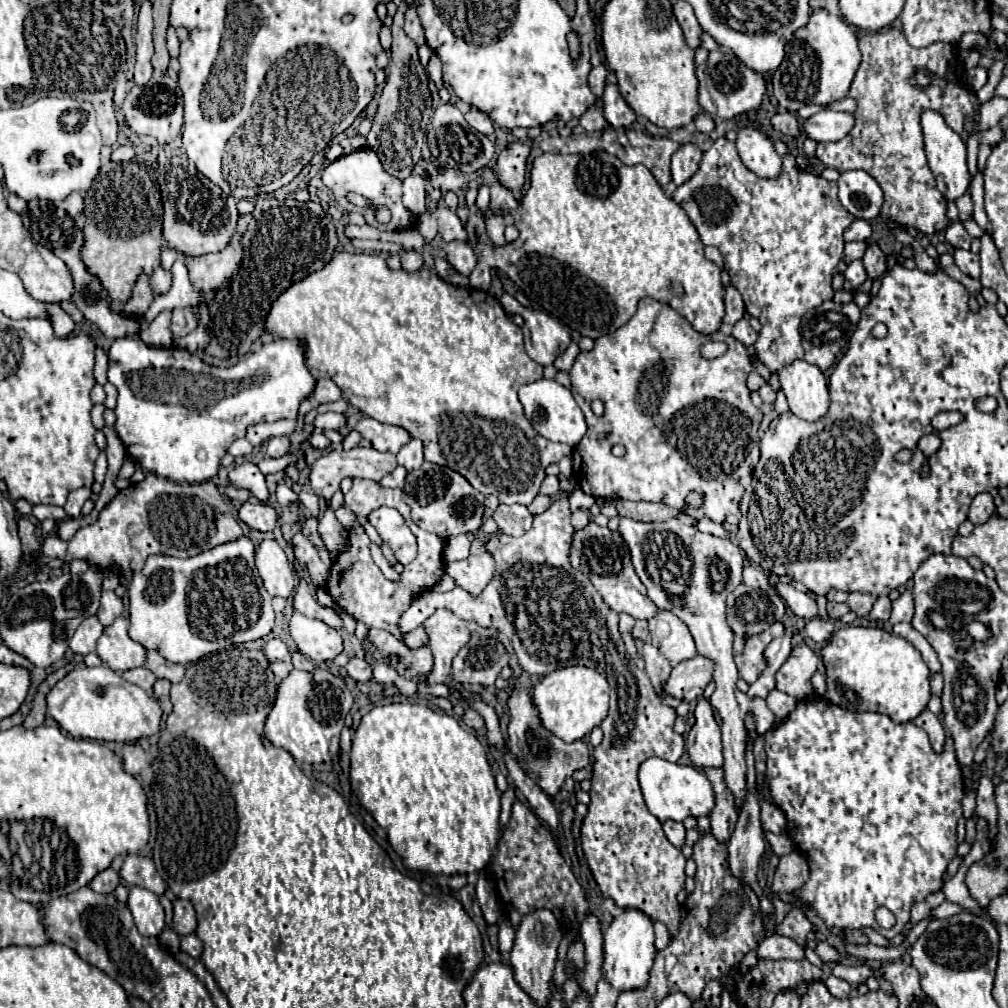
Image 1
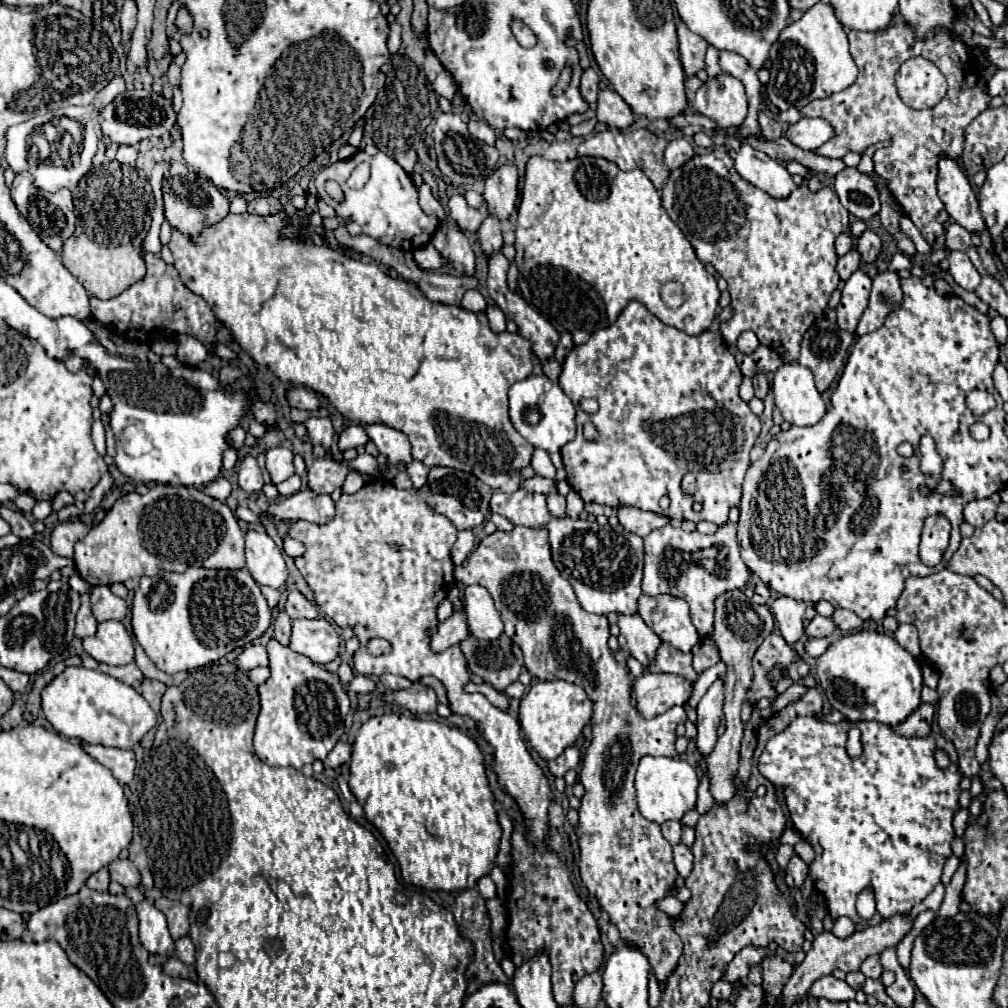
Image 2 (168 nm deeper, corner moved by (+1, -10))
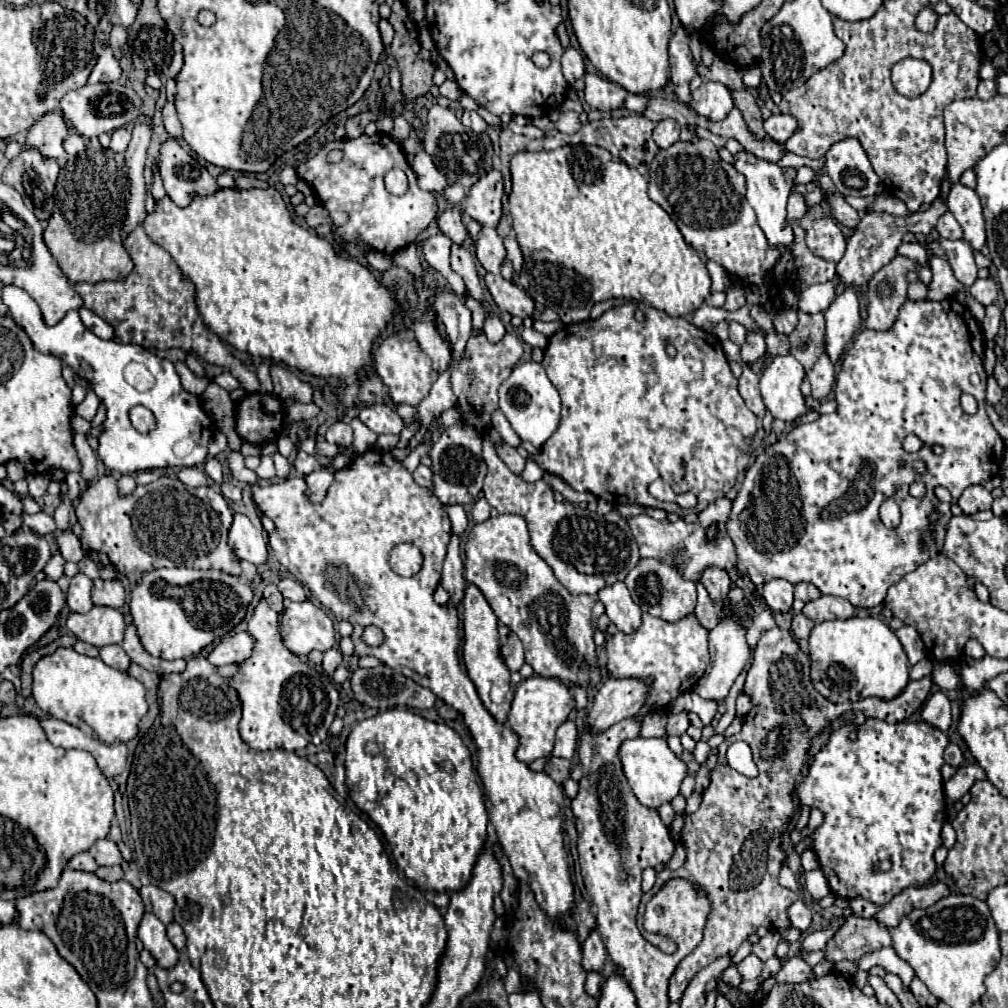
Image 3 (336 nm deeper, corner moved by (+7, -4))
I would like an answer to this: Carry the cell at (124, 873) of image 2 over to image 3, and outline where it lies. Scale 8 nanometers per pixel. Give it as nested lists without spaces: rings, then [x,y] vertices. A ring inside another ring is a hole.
[[[109,837],[99,839],[97,843],[93,843],[93,847],[89,849],[89,853],[97,861],[97,865],[121,865],[123,863],[119,847]]]

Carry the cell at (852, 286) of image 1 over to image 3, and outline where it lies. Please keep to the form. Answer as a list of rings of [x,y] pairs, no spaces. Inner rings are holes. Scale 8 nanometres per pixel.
[[[845,287],[825,311],[825,321],[827,321],[827,355],[831,363],[837,363],[847,343],[855,337],[855,333],[861,327],[857,291]]]

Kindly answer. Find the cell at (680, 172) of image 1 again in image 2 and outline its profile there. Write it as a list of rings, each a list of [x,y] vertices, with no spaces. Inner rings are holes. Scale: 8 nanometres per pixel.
[[[679,137],[675,141],[669,141],[665,149],[665,165],[671,169],[679,169],[679,165],[685,165],[693,155],[693,147],[683,137]]]

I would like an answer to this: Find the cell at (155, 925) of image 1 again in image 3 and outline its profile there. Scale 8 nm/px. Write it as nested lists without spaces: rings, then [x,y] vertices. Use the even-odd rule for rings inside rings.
[[[145,913],[141,925],[139,925],[139,939],[143,941],[143,947],[155,957],[157,965],[163,969],[175,967],[179,961],[179,951],[173,947],[173,943],[167,939],[165,925],[151,913]]]

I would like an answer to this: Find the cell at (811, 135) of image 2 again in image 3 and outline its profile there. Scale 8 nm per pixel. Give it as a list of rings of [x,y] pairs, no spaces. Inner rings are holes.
[[[771,115],[769,119],[765,119],[763,129],[767,135],[771,135],[773,141],[777,143],[785,143],[797,129],[797,121],[791,115]]]

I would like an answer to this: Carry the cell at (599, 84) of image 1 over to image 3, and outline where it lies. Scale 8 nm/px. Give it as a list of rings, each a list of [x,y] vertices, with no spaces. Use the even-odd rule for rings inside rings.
[[[567,47],[567,49],[563,51],[561,65],[563,65],[563,75],[565,75],[565,79],[567,79],[569,85],[571,85],[575,79],[579,79],[579,77],[585,75],[583,57],[581,57],[581,53],[575,51],[573,47]]]

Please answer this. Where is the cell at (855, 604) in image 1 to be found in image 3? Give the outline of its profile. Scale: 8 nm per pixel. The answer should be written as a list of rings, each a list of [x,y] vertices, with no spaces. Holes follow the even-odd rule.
[[[821,595],[819,599],[805,603],[803,615],[809,617],[813,623],[821,623],[829,619],[849,619],[853,617],[853,605],[841,597]]]

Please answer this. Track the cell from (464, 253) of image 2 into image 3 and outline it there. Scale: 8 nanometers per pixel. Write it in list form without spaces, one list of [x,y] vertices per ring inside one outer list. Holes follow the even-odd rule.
[[[455,203],[455,205],[447,207],[447,209],[441,213],[441,217],[437,219],[441,231],[443,231],[453,243],[457,243],[457,245],[463,245],[463,241],[465,241],[465,237],[467,237],[461,211],[463,211],[461,205]]]

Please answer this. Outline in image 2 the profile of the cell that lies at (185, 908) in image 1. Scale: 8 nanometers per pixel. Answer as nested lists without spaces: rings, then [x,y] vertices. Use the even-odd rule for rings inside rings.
[[[161,897],[161,899],[155,901],[155,907],[159,911],[163,911],[163,915],[167,917],[169,933],[175,941],[189,935],[189,909],[183,903]]]

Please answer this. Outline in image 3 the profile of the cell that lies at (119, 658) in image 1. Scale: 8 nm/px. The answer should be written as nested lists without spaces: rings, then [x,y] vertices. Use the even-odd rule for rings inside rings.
[[[95,605],[87,613],[71,611],[67,615],[67,629],[75,633],[81,641],[103,647],[111,643],[121,643],[125,633],[125,619],[119,609]]]

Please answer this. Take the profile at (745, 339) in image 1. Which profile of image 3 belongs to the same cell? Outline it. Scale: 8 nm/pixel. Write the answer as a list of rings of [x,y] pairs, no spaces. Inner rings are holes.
[[[729,321],[729,339],[735,343],[735,345],[743,345],[745,343],[745,335],[747,335],[747,329],[737,323],[737,321]]]

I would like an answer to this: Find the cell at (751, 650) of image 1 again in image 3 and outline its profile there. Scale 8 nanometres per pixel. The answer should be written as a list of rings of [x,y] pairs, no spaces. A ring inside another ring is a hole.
[[[773,627],[769,631],[765,631],[755,647],[755,653],[753,653],[753,663],[747,671],[747,677],[745,677],[745,687],[743,691],[751,697],[751,711],[745,715],[745,727],[735,735],[735,739],[743,739],[745,743],[749,743],[751,751],[753,751],[753,759],[759,767],[759,775],[749,779],[745,775],[739,775],[735,769],[731,769],[727,765],[727,759],[725,759],[725,751],[729,747],[729,743],[733,739],[727,739],[725,743],[719,745],[719,761],[717,761],[717,767],[711,771],[711,783],[709,787],[703,791],[703,801],[699,805],[699,809],[691,815],[687,815],[685,819],[685,831],[683,831],[683,845],[687,847],[687,861],[683,867],[671,871],[671,869],[663,869],[659,871],[657,875],[657,881],[653,885],[651,891],[647,891],[641,899],[641,905],[639,905],[639,915],[637,915],[637,921],[639,921],[639,929],[641,929],[641,935],[653,943],[655,947],[659,947],[663,953],[675,953],[677,951],[677,945],[673,941],[667,941],[665,937],[661,935],[655,935],[655,933],[649,933],[643,929],[643,913],[645,913],[645,905],[649,901],[649,895],[655,895],[669,879],[673,877],[683,877],[683,879],[689,879],[693,883],[699,883],[705,891],[709,891],[709,899],[711,899],[711,913],[709,913],[709,921],[707,921],[707,927],[705,927],[705,937],[703,941],[677,965],[675,973],[671,975],[671,981],[669,981],[669,999],[671,1001],[679,1001],[683,991],[687,989],[689,981],[695,977],[697,971],[701,971],[703,967],[707,967],[709,963],[713,963],[715,959],[719,957],[725,957],[725,955],[733,955],[737,951],[737,947],[747,941],[747,935],[755,933],[757,927],[765,925],[769,929],[781,929],[781,927],[789,927],[789,919],[787,919],[787,907],[797,899],[797,893],[785,889],[779,885],[779,869],[783,865],[783,859],[785,859],[785,851],[781,849],[783,845],[783,833],[787,831],[787,825],[789,825],[789,819],[791,815],[795,813],[795,803],[793,803],[793,789],[795,789],[795,783],[799,781],[801,777],[801,769],[807,761],[807,753],[809,753],[809,747],[811,747],[811,741],[815,735],[819,735],[831,721],[835,721],[837,717],[845,715],[847,711],[863,711],[865,717],[875,717],[875,719],[883,719],[887,723],[899,723],[899,721],[905,721],[907,717],[911,717],[923,703],[925,699],[929,697],[929,691],[931,691],[931,677],[923,677],[919,681],[909,681],[905,691],[901,691],[901,695],[897,695],[897,699],[861,699],[857,703],[831,703],[827,701],[815,687],[813,687],[813,681],[811,681],[811,659],[809,655],[799,647],[799,643],[793,639],[793,635],[781,627]],[[785,723],[789,723],[789,727],[785,727],[785,735],[789,735],[789,743],[785,743],[785,751],[773,759],[761,759],[761,743],[765,741],[767,733],[773,731],[773,729],[781,729]],[[741,851],[741,863],[737,867],[735,863],[735,853]]]

